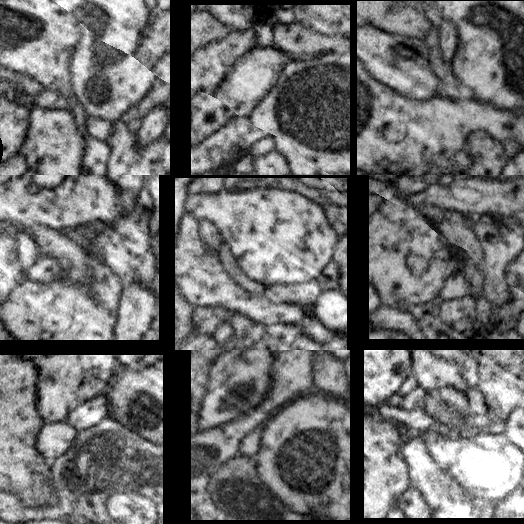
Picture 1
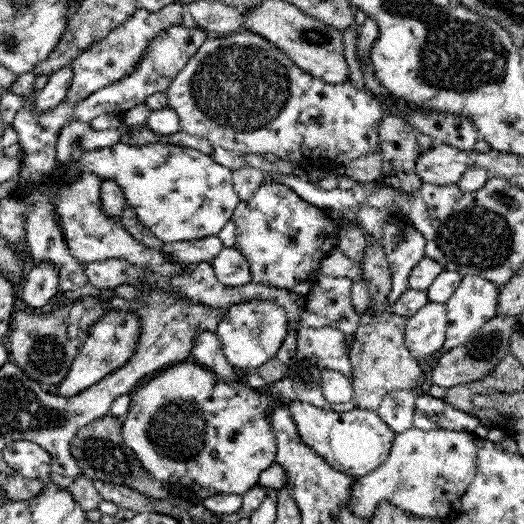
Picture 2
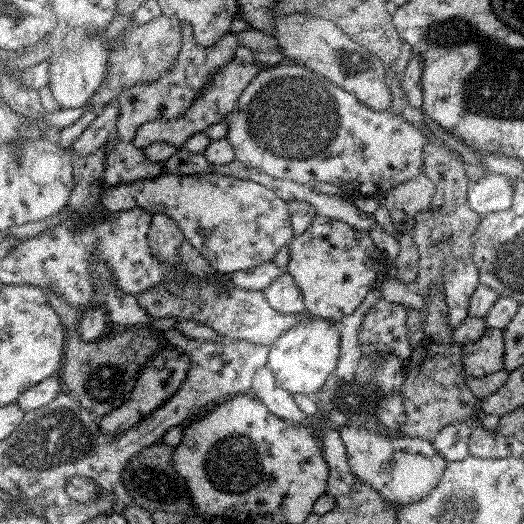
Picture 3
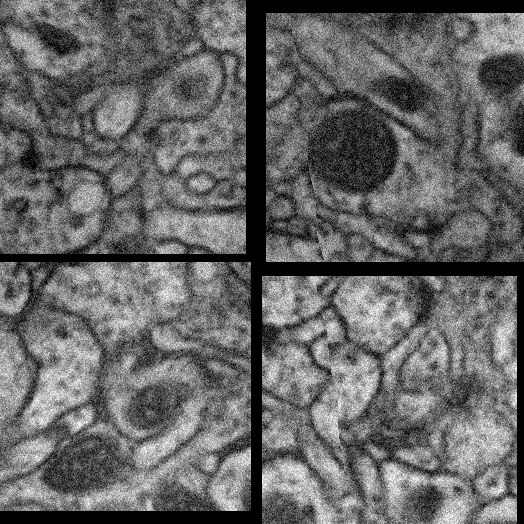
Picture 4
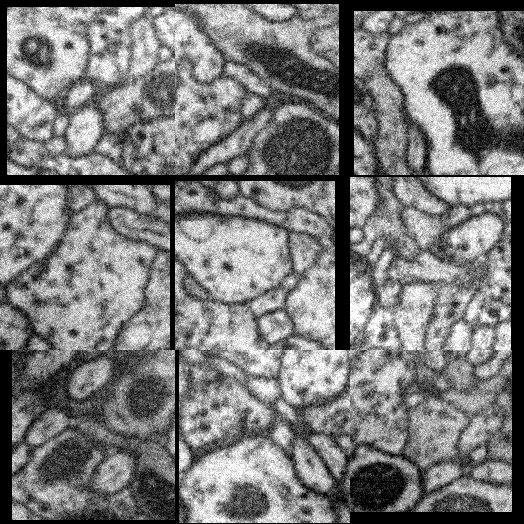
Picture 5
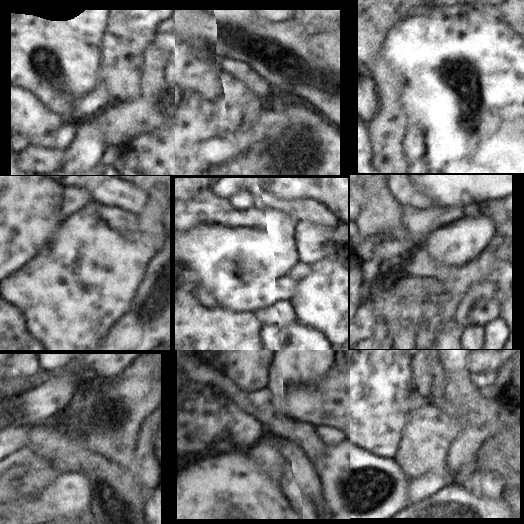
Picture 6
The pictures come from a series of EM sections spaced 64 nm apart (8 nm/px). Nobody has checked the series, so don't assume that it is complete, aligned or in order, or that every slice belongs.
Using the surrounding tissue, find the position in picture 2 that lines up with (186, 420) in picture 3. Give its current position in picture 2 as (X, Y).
(131, 389)

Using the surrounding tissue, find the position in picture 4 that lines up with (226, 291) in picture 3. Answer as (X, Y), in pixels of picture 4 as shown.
(271, 347)

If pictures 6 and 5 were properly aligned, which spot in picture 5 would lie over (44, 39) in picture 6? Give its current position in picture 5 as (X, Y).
(34, 30)

